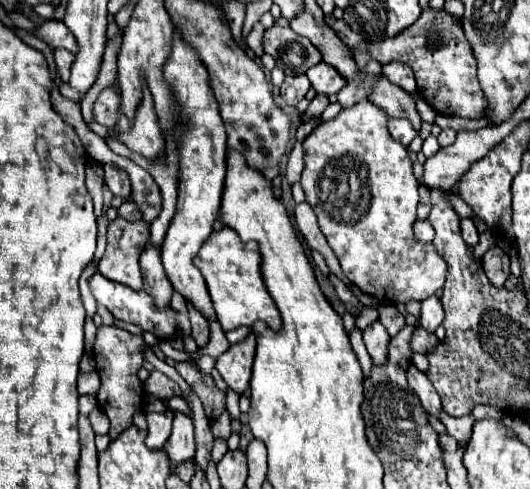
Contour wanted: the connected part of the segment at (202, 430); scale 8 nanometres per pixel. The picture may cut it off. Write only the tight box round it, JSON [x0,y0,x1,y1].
[187,394,213,472]

